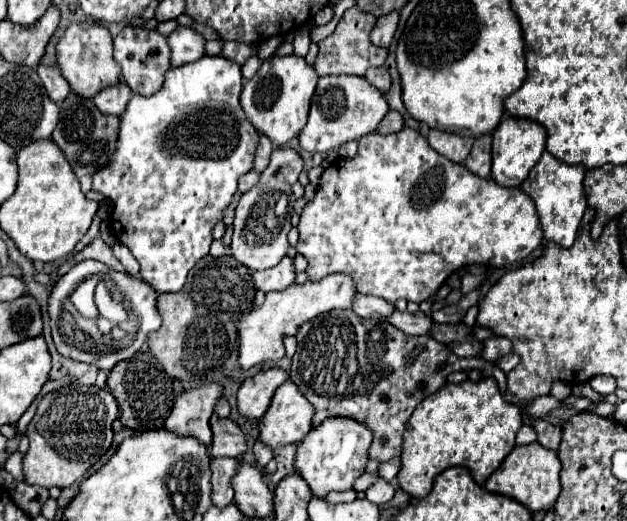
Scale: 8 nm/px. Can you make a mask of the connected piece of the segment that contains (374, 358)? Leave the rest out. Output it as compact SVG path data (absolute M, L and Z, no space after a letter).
M335 309L335 311L329 311L329 313L325 313L325 315L319 315L319 317L307 321L307 323L303 323L301 329L297 331L297 351L295 351L295 355L293 355L291 381L301 389L301 393L305 393L305 397L307 397L307 399L313 403L313 407L315 407L313 427L321 425L323 419L327 419L327 417L349 417L349 419L357 419L357 421L365 423L369 429L373 429L373 437L375 437L375 441L373 441L373 445L371 445L371 453L369 453L369 457L371 457L371 459L377 459L377 461L389 461L389 459L401 455L401 447L403 447L403 431L405 431L407 421L409 421L411 413L415 411L415 407L417 407L425 397L429 397L431 393L435 393L437 389L441 389L441 387L447 383L447 377L449 377L453 371L461 371L461 369L467 371L467 369L473 369L475 365L479 365L479 363L475 363L475 359L461 359L461 357L457 357L457 355L449 349L449 345L435 341L431 335L419 335L419 337L405 335L401 329L393 327L387 319L383 319L383 321L361 319L359 315L355 315L353 309Z

